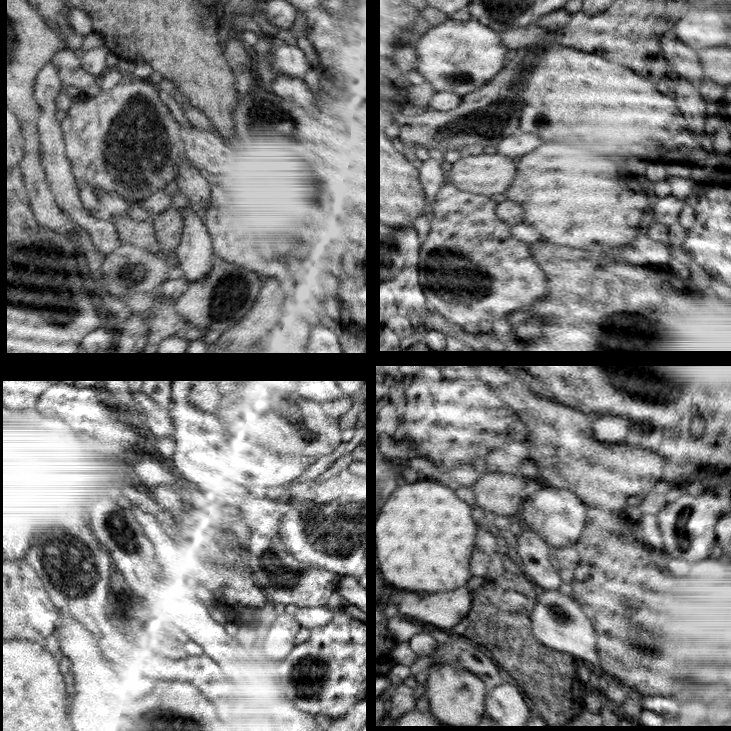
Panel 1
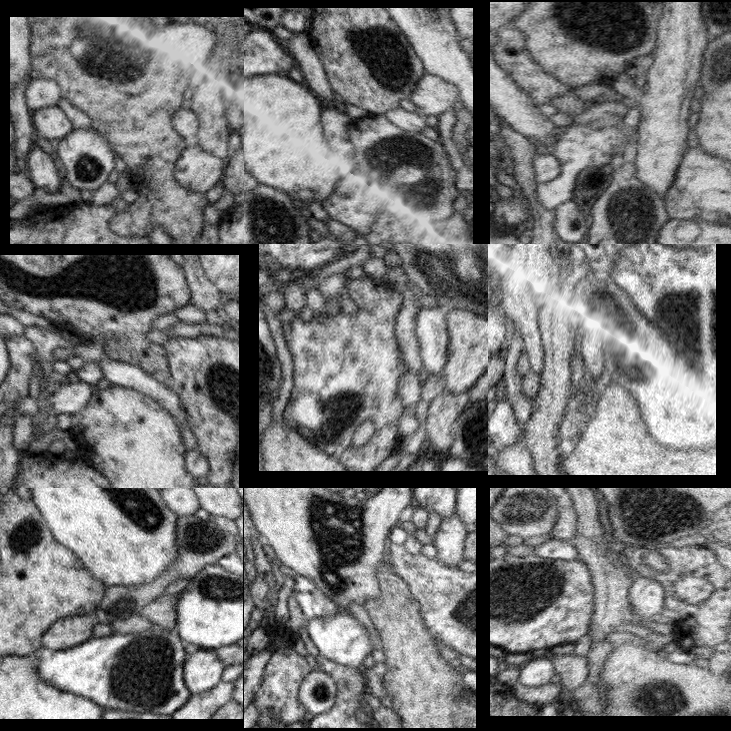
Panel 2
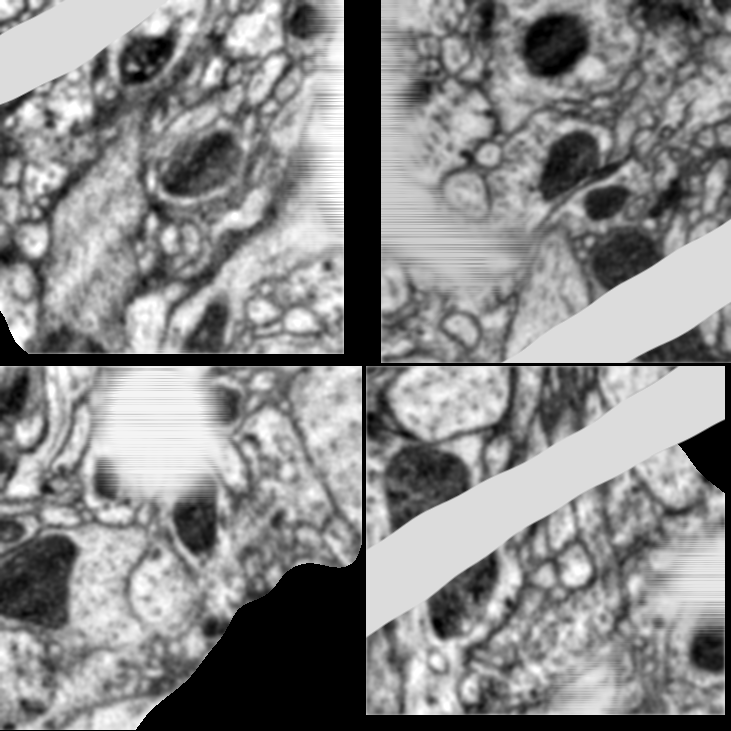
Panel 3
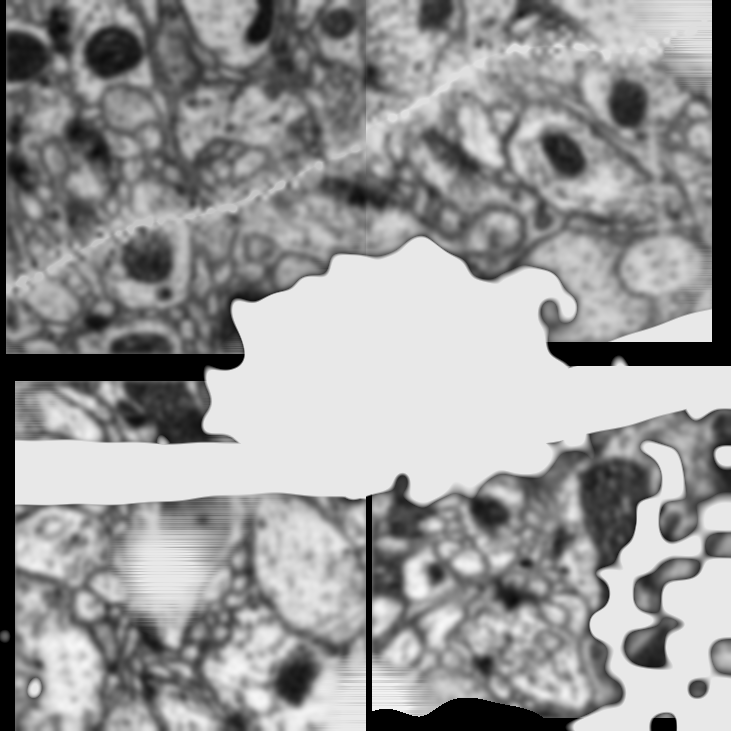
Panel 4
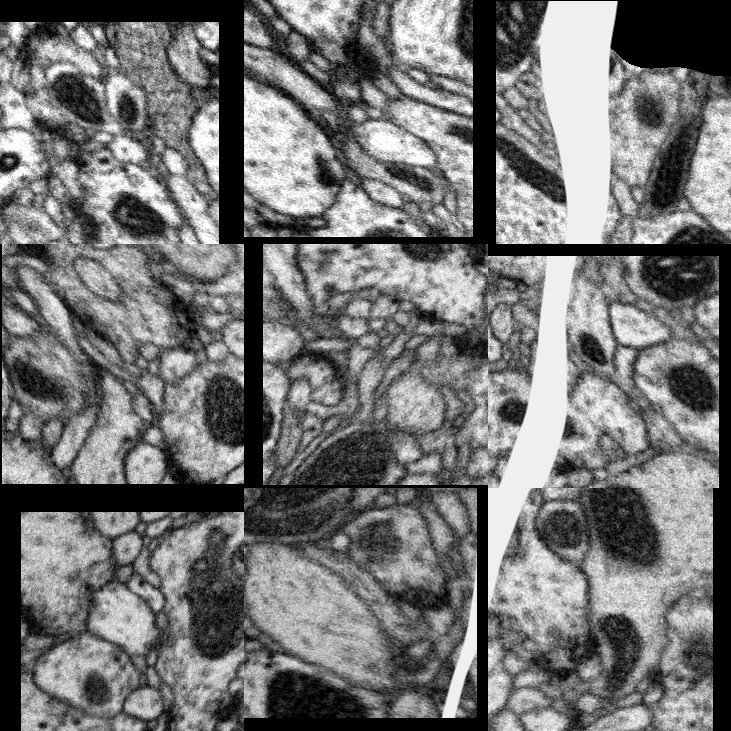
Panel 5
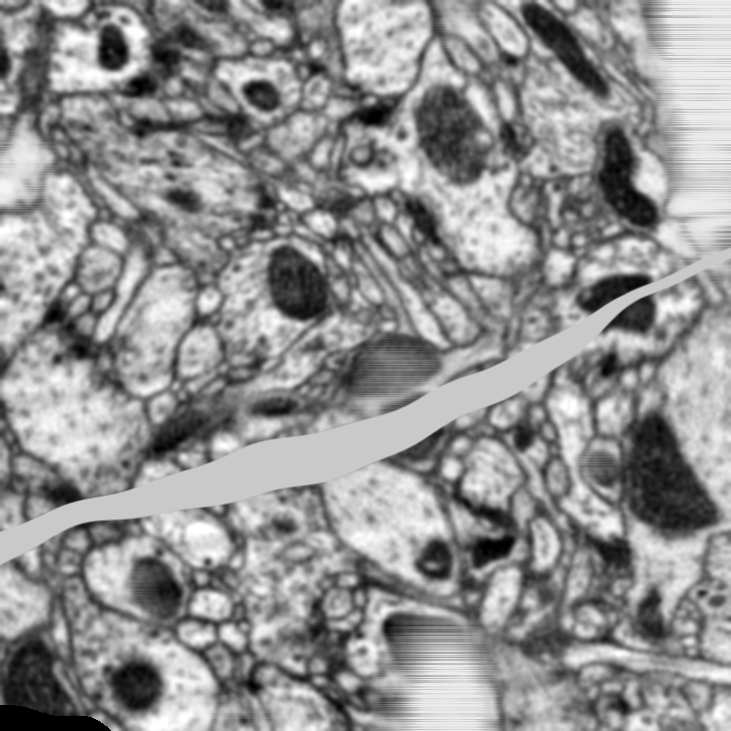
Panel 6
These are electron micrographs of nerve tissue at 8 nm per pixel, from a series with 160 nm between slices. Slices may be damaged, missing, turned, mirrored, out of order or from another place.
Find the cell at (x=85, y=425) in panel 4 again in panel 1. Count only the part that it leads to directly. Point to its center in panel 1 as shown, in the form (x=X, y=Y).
(x=463, y=56)

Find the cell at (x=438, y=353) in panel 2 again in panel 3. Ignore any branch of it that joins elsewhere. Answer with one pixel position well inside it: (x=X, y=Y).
(x=714, y=186)

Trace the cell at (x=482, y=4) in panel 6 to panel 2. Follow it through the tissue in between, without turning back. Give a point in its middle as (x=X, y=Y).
(x=432, y=98)

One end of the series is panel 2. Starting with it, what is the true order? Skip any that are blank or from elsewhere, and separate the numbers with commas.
2, 1, 3, 6, 5, 4

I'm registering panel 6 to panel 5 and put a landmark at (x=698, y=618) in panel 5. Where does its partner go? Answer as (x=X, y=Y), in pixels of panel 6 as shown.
(x=728, y=552)

